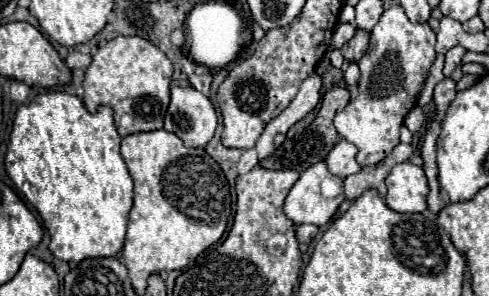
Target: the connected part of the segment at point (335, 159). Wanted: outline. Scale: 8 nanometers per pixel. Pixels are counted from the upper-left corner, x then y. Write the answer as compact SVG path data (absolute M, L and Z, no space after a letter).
M340 139L340 141L334 145L334 149L328 153L328 157L326 157L328 171L330 171L332 175L340 177L340 179L346 179L348 175L358 173L362 167L360 167L360 163L356 161L356 153L358 153L358 149L356 149L352 143Z

